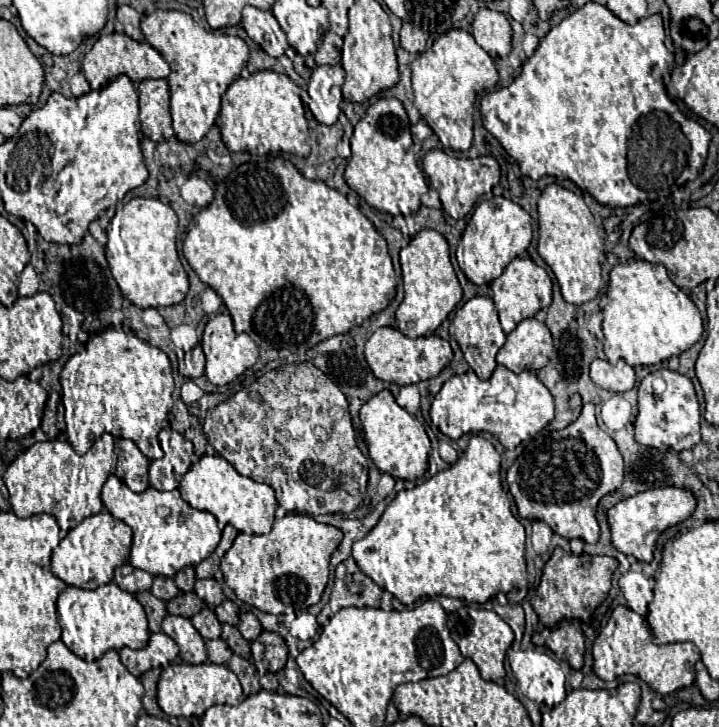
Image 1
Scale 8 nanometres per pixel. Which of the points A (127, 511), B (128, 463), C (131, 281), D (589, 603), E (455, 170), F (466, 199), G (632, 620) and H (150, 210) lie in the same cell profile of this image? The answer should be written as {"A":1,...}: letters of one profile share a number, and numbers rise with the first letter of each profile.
{"A":1,"B":2,"C":3,"D":4,"E":5,"F":5,"G":6,"H":3}

